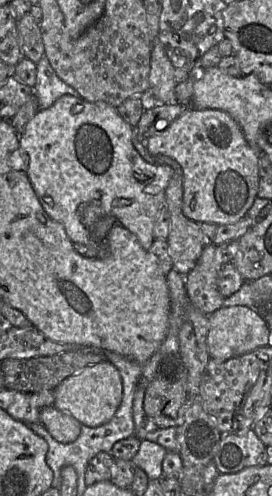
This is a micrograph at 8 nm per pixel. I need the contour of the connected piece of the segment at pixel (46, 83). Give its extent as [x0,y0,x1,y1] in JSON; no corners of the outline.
[32,54,79,110]

